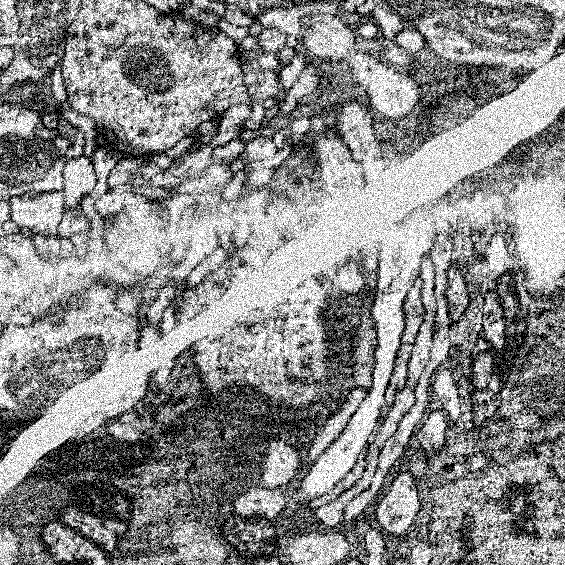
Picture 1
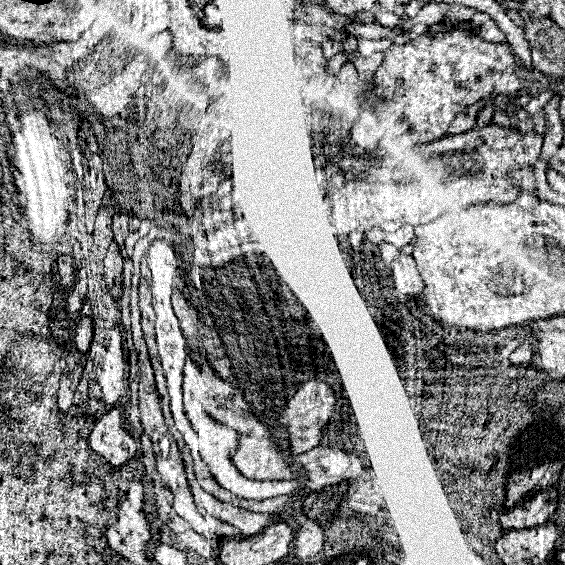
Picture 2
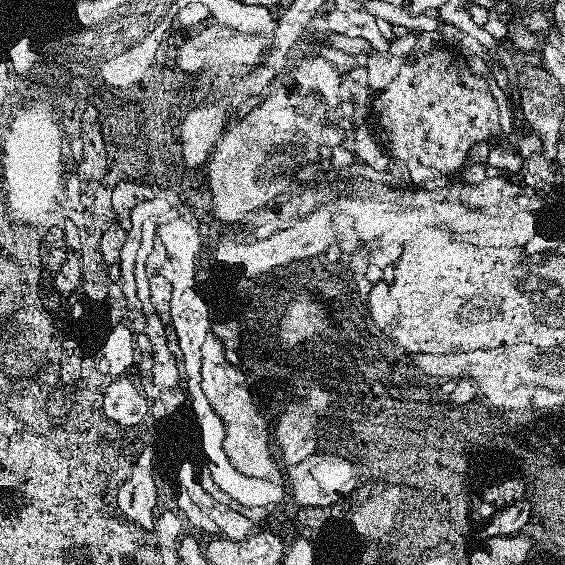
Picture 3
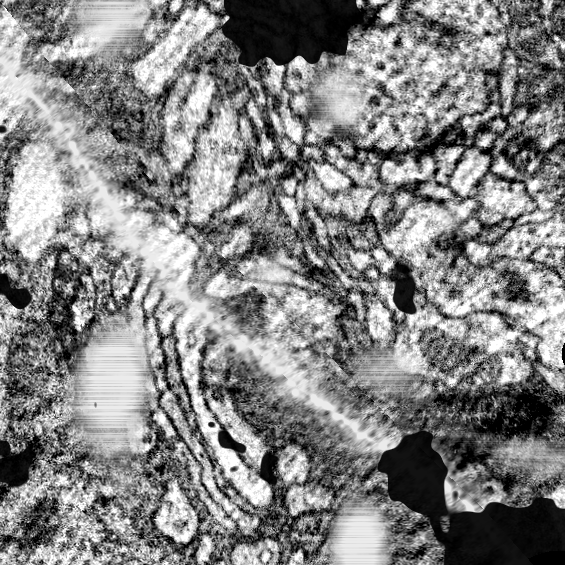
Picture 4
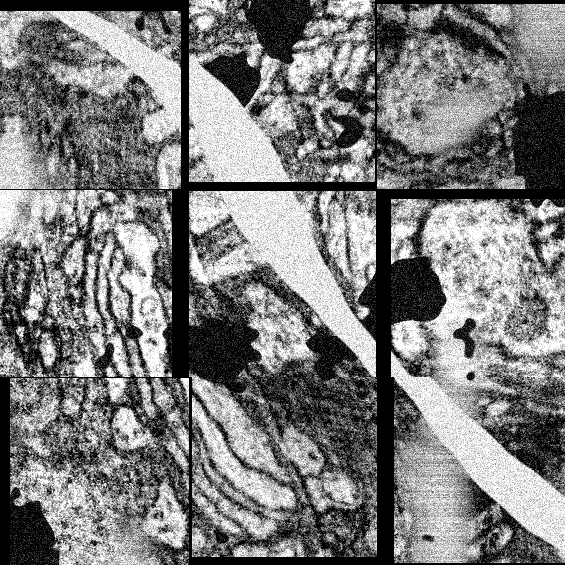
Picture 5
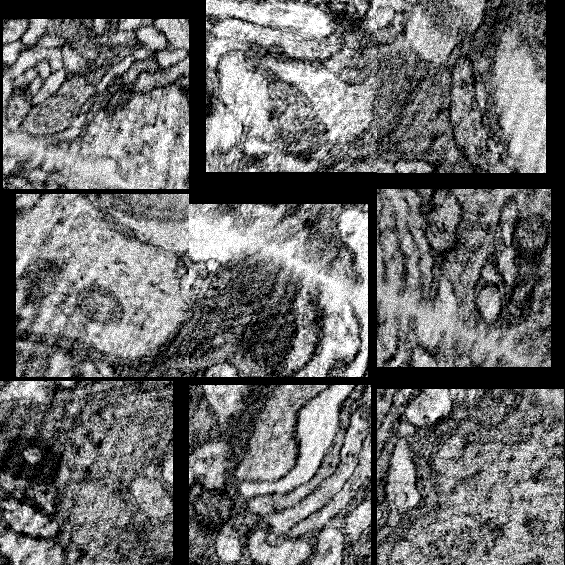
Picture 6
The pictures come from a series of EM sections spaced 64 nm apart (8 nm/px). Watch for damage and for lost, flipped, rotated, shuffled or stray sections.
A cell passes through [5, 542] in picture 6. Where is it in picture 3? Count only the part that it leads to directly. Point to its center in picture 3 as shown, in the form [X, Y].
[503, 555]

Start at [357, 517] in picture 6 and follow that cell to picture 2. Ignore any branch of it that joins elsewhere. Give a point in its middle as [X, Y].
[172, 561]

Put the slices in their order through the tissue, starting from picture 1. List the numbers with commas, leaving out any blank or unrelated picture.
1, 4, 5, 3, 2, 6

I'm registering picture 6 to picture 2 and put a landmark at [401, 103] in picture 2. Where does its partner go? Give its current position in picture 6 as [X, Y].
[178, 164]

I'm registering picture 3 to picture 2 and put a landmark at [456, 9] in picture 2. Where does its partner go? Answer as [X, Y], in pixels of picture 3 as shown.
[450, 41]

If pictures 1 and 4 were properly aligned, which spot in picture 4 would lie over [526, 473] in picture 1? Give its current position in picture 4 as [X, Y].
[40, 482]

